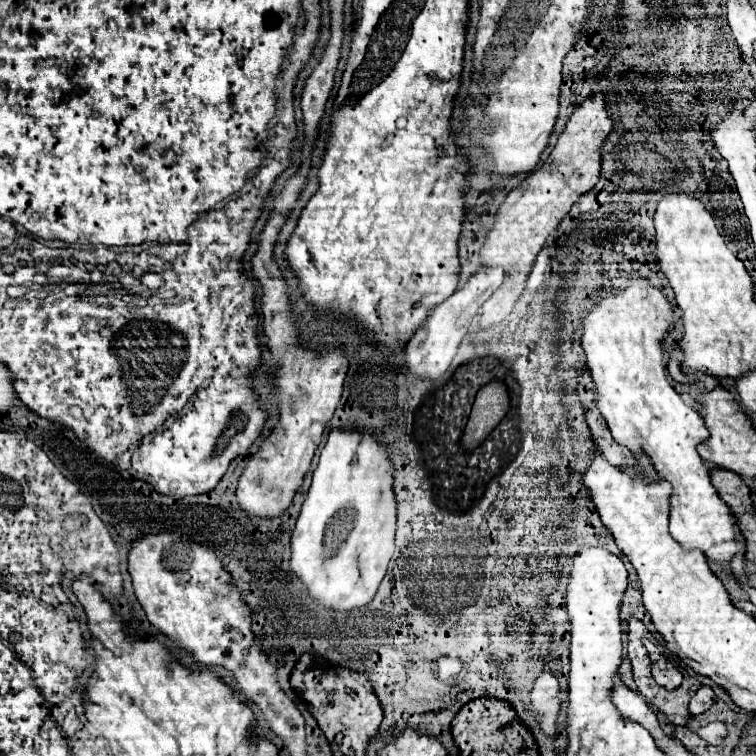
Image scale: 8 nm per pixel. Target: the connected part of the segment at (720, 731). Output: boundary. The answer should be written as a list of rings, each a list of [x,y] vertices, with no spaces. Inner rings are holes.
[[[711,722],[711,724],[703,726],[703,728],[699,728],[697,734],[699,734],[703,740],[707,740],[709,744],[715,746],[715,744],[721,744],[721,740],[723,740],[725,734],[727,734],[727,728],[725,728],[723,722]]]

